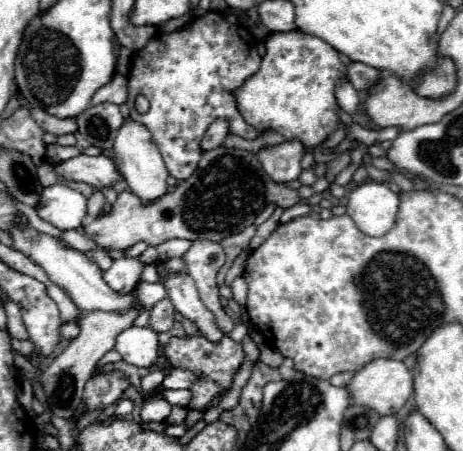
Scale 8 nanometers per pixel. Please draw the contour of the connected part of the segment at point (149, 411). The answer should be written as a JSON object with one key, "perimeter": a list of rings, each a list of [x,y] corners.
{"perimeter":[[[159,392],[145,398],[143,410],[141,410],[143,422],[163,422],[169,414],[171,414],[171,404]]]}

